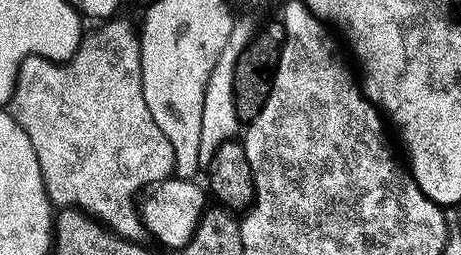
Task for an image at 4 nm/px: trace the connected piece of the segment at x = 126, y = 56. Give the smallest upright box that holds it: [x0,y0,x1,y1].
[21,19,177,239]

